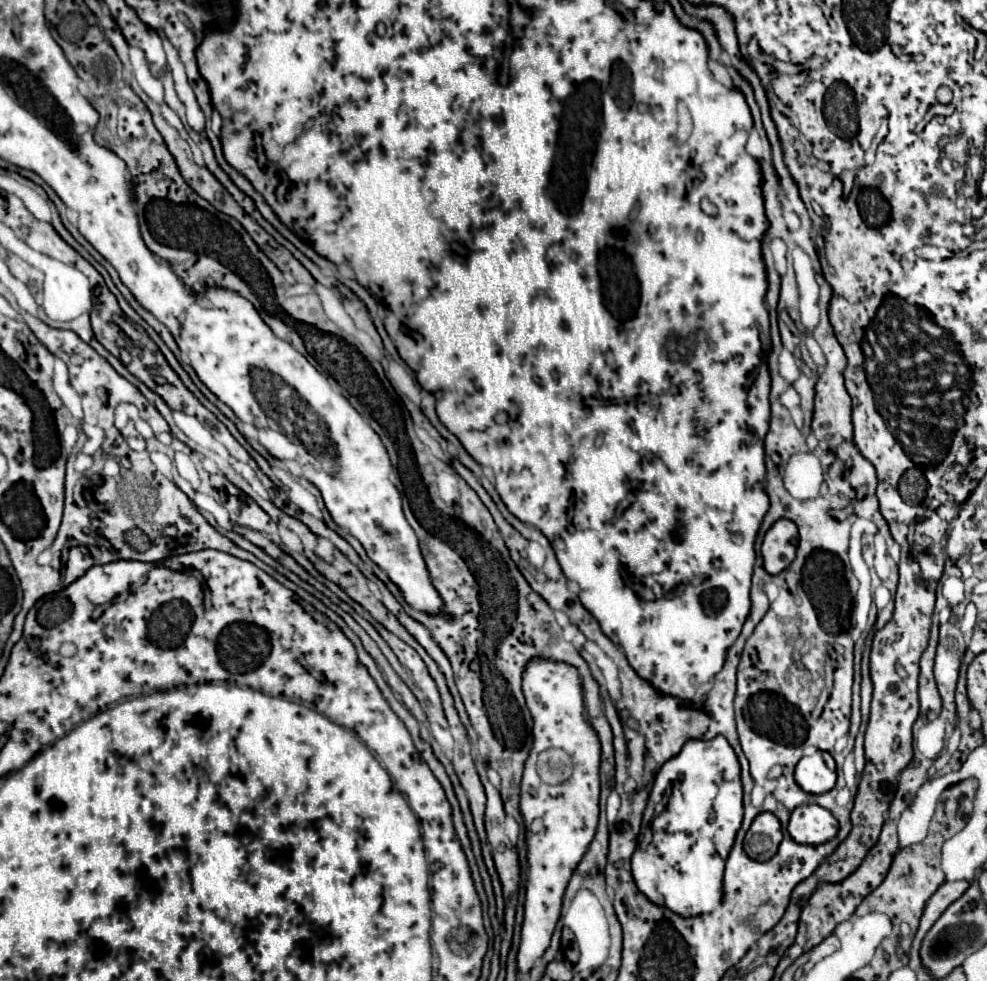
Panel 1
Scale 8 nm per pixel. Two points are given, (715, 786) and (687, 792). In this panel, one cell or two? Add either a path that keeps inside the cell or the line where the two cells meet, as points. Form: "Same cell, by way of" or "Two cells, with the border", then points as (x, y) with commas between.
Same cell, by way of (701, 789)

